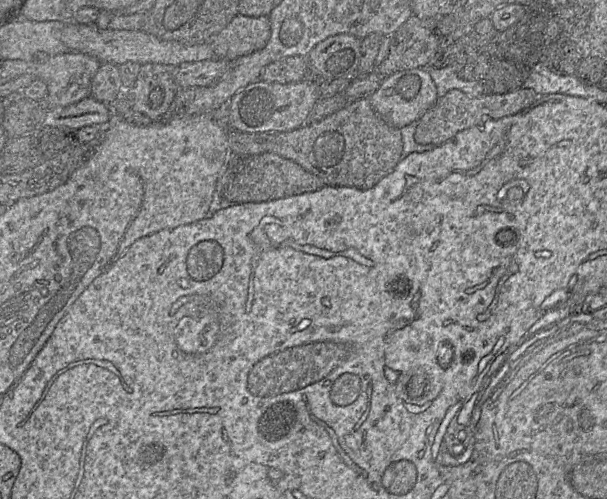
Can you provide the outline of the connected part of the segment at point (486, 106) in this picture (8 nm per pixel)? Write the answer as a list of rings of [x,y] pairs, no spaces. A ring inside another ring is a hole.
[[[524,87],[506,94],[484,94],[480,97],[470,97],[460,90],[450,90],[445,96],[438,98],[418,120],[415,141],[423,145],[439,146],[462,130],[480,125],[487,120],[515,115],[529,107],[536,98],[537,94],[533,90]]]

